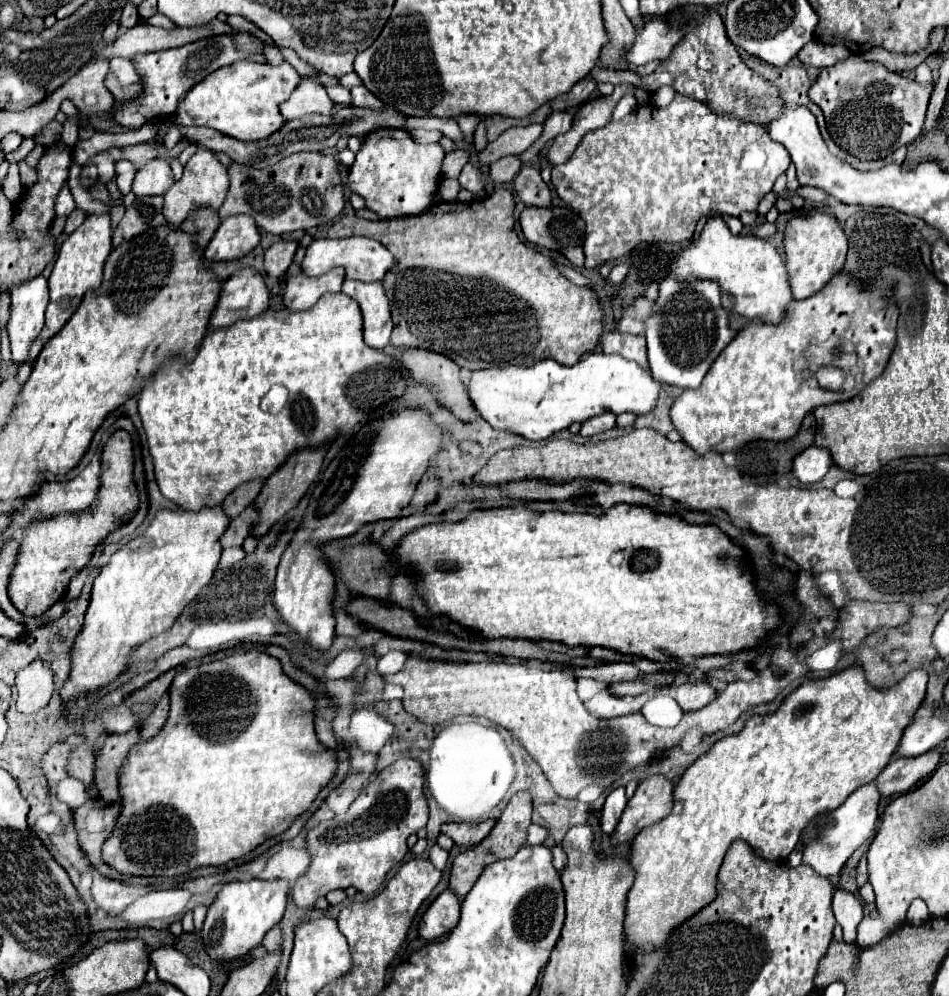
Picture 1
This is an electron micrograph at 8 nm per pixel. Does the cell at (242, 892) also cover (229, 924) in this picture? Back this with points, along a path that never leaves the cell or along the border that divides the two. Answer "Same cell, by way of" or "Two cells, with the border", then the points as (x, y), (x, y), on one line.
Same cell, by way of (234, 908)

